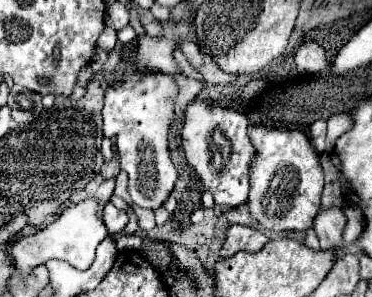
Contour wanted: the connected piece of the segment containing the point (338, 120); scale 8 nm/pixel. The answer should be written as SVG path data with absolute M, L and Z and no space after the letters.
M336 113L328 119L328 137L326 137L326 151L330 151L334 147L334 141L346 133L346 129L350 129L354 125L352 115L350 113Z

